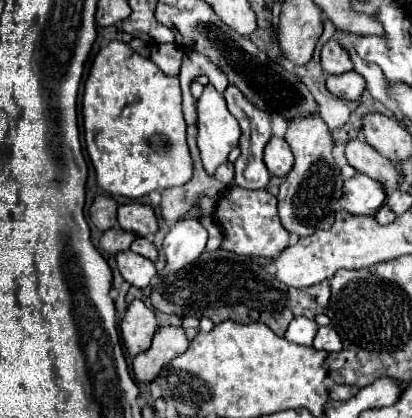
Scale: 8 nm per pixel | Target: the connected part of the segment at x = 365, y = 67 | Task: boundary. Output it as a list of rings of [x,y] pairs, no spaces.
[[[341,33],[339,37],[335,37],[335,39],[339,39],[339,45],[343,45],[343,49],[347,49],[347,53],[349,53],[349,57],[351,57],[351,61],[353,61],[353,71],[355,73],[361,73],[363,77],[365,77],[365,81],[367,81],[367,91],[377,99],[377,101],[381,101],[385,107],[389,107],[393,113],[395,113],[395,103],[389,99],[389,95],[387,95],[387,79],[385,79],[385,75],[383,75],[383,71],[377,67],[377,65],[371,65],[371,63],[367,63],[367,61],[363,61],[357,53],[355,53],[355,49],[353,49],[353,45],[351,45],[351,41],[349,41],[349,33]]]

